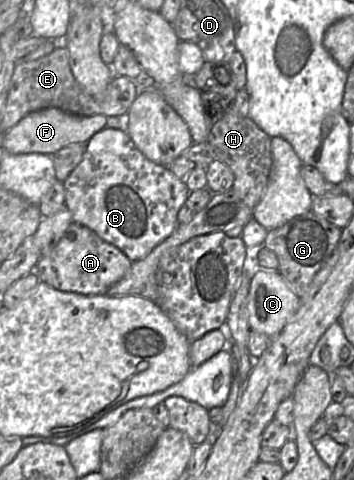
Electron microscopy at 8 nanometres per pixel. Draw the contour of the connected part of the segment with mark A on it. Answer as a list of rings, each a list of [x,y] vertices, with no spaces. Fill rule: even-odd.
[[[72,222],[56,246],[35,266],[40,282],[63,292],[85,296],[106,295],[107,290],[121,280],[132,261],[117,247],[101,239],[86,226]]]

